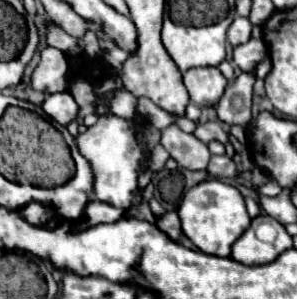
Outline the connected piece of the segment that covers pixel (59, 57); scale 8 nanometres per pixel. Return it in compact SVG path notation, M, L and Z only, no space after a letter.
M47 47L41 51L41 63L31 75L31 87L43 93L65 91L73 73L75 71L69 67L69 57L55 47Z

